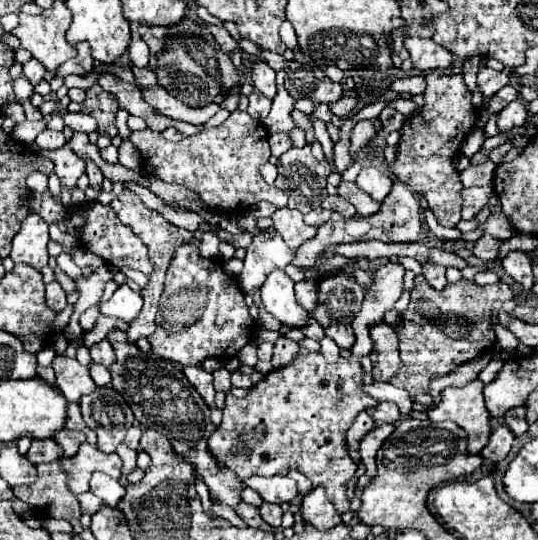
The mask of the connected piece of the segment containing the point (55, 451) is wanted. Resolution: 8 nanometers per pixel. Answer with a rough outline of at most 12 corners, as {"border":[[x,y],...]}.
{"border":[[33,439],[27,459],[49,463],[63,455],[53,439]]}

